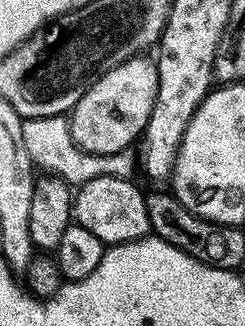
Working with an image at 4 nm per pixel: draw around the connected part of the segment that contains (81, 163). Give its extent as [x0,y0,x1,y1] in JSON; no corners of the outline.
[23,116,138,185]

